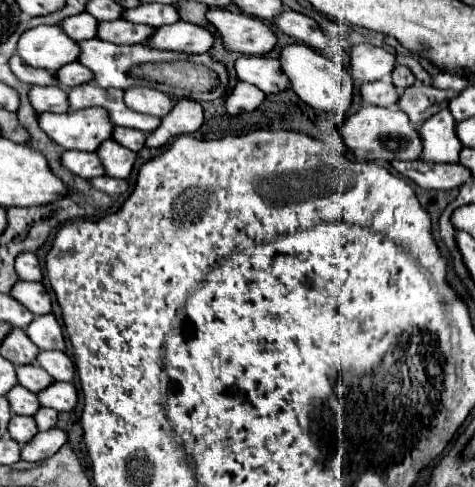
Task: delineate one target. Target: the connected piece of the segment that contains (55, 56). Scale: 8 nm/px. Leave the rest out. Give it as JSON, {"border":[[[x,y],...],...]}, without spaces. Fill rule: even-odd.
{"border":[[[36,26],[26,30],[18,40],[18,56],[30,66],[50,72],[78,60],[78,54],[78,44],[60,26]]]}

